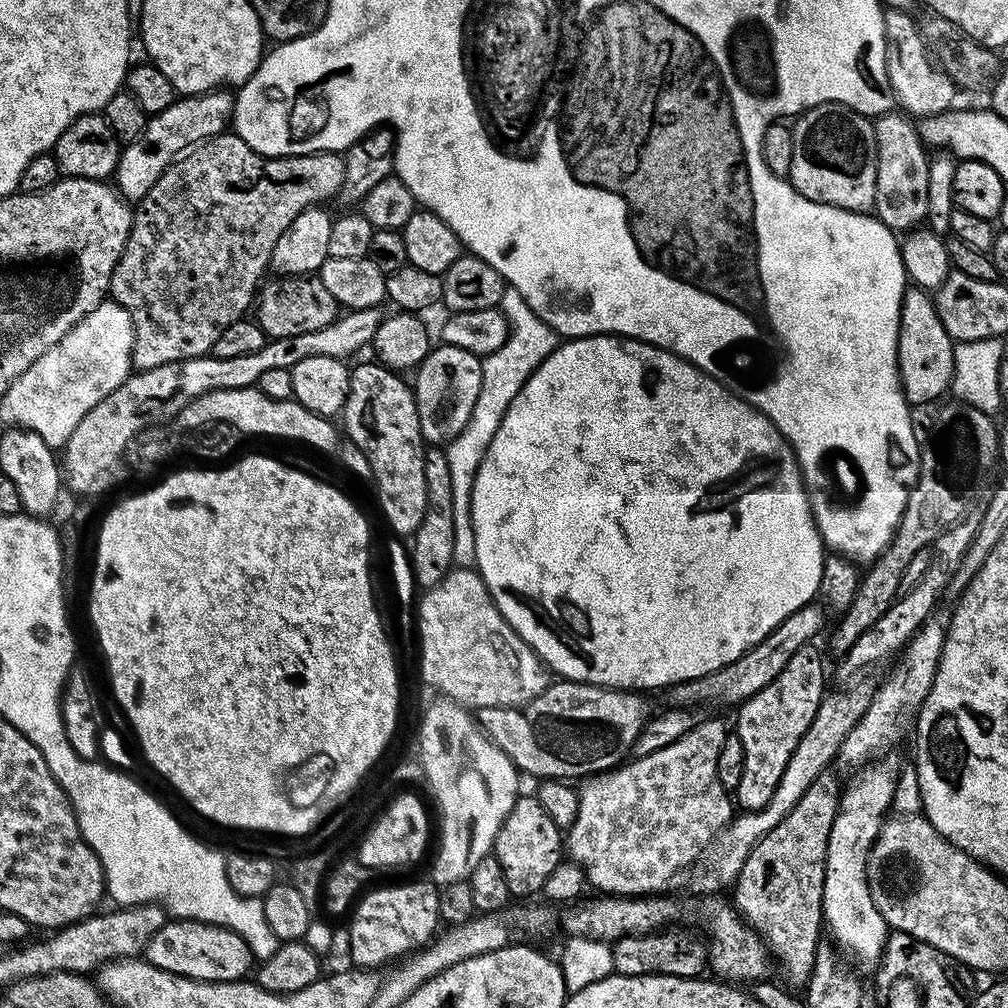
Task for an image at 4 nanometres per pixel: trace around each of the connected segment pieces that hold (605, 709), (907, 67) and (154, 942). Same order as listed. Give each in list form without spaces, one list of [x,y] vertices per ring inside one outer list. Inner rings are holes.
[[[556,682],[526,711],[479,709],[478,723],[525,777],[576,782],[579,776],[606,774],[628,758],[650,719],[648,704],[640,696],[632,690]]]
[[[895,10],[889,11],[884,18],[888,30],[888,58],[890,72],[894,77],[894,91],[902,108],[904,104],[905,113],[913,117],[920,116],[919,118],[941,116],[944,112],[951,112],[957,107],[958,86],[947,72],[934,63],[928,45],[920,37],[917,21],[912,21],[912,18],[909,13]]]
[[[178,920],[162,926],[154,938],[150,938],[146,953],[148,963],[158,966],[175,976],[196,980],[199,984],[234,984],[254,968],[254,957],[250,946],[238,934],[228,928],[203,924],[197,920]]]

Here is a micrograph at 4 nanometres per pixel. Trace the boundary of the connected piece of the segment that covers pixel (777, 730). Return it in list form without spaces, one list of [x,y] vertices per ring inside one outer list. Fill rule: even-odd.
[[[809,646],[790,658],[790,666],[786,666],[786,670],[782,670],[779,678],[766,686],[762,694],[739,705],[740,717],[736,720],[736,728],[734,724],[734,732],[744,747],[744,773],[742,782],[734,790],[734,800],[739,807],[741,804],[744,812],[757,812],[767,806],[770,798],[774,798],[774,790],[778,790],[778,782],[782,782],[782,774],[786,774],[786,766],[790,766],[790,758],[794,758],[794,750],[798,750],[798,742],[802,742],[806,730],[810,730],[825,695],[824,660],[816,646]]]

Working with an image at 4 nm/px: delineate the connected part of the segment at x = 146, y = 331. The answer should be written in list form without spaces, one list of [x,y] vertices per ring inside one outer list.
[[[235,134],[218,136],[214,140],[199,145],[195,150],[189,151],[183,158],[177,159],[172,167],[166,170],[166,174],[162,174],[158,186],[154,186],[154,190],[150,190],[150,194],[146,194],[146,198],[139,201],[132,221],[132,237],[128,239],[128,245],[114,270],[112,279],[111,299],[122,305],[134,322],[136,345],[132,355],[133,369],[149,372],[167,364],[177,364],[183,360],[197,360],[211,354],[218,338],[222,338],[222,334],[226,334],[226,330],[230,330],[230,326],[245,319],[251,313],[248,312],[251,308],[253,311],[258,289],[265,279],[265,277],[263,278],[264,271],[266,273],[269,271],[274,246],[278,246],[278,238],[282,238],[282,234],[286,234],[286,230],[290,230],[292,223],[309,208],[328,202],[324,200],[332,200],[335,196],[339,197],[344,191],[345,182],[346,166],[343,155],[335,152],[319,152],[313,156],[273,158],[258,154],[243,138]]]

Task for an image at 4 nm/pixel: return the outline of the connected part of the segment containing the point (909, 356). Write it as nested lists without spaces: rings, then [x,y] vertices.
[[[909,287],[900,311],[900,385],[909,405],[937,403],[939,396],[949,395],[955,357],[956,344],[942,326],[935,299],[923,288]]]

